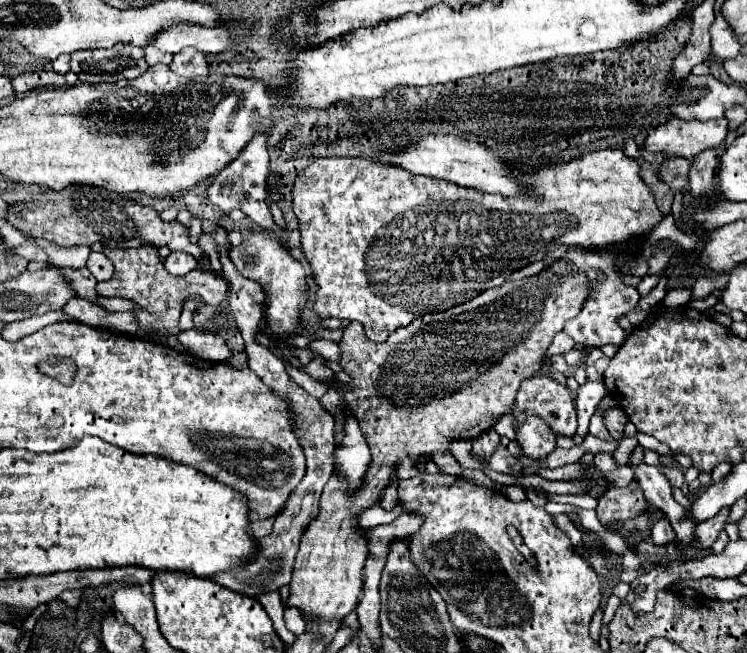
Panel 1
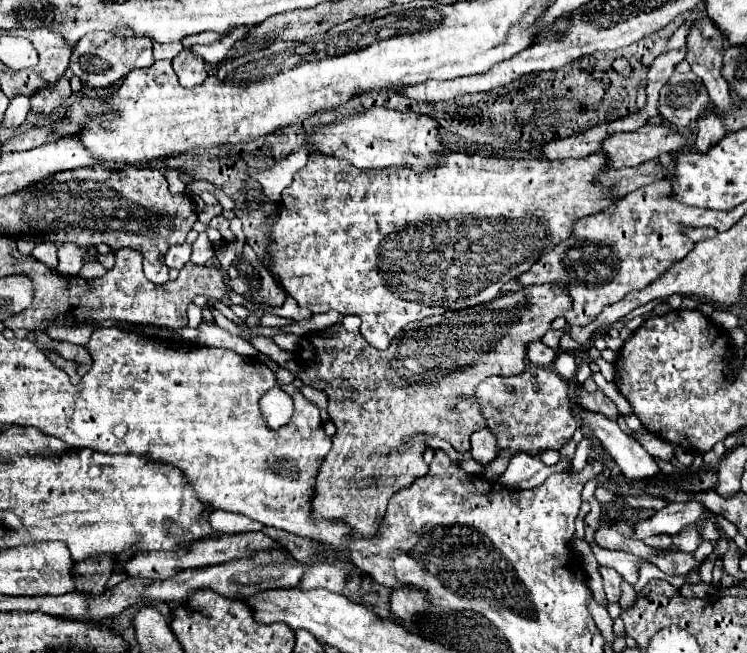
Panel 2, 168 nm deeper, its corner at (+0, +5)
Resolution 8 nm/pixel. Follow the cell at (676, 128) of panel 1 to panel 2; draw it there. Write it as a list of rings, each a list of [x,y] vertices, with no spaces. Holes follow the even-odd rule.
[[[647,124],[635,132],[611,134],[601,144],[601,152],[609,158],[609,170],[619,170],[655,160],[665,152],[671,154],[671,150],[677,152],[685,142],[687,140],[681,134],[671,132],[667,126]]]

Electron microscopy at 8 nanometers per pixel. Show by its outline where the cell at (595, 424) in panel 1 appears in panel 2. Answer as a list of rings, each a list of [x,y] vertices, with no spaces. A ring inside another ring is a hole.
[[[579,410],[577,418],[597,436],[627,478],[647,480],[661,472],[653,456],[633,436],[627,436],[619,428],[617,420],[609,420],[603,414],[591,414],[589,410]]]

